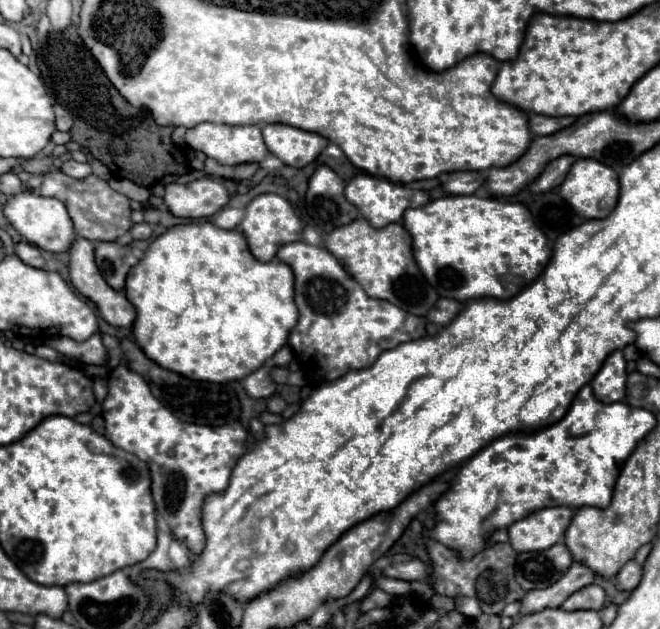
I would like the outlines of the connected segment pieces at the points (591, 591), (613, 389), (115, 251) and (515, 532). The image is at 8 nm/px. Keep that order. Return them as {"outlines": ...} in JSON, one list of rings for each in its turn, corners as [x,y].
{"outlines":[[[[588,585],[580,591],[576,591],[574,595],[570,595],[564,603],[562,609],[564,611],[580,611],[580,609],[602,609],[606,603],[606,595],[604,589],[600,585]]],[[[614,351],[608,355],[602,369],[590,383],[596,399],[602,403],[622,401],[626,395],[626,361],[622,351]]],[[[98,241],[96,243],[96,265],[102,271],[106,283],[116,289],[122,291],[124,289],[124,281],[126,275],[130,271],[130,267],[136,263],[136,259],[118,243],[114,241]]],[[[570,507],[540,509],[526,519],[520,519],[508,527],[510,545],[516,553],[522,551],[546,551],[554,543],[564,539],[566,527],[574,517]]]]}

